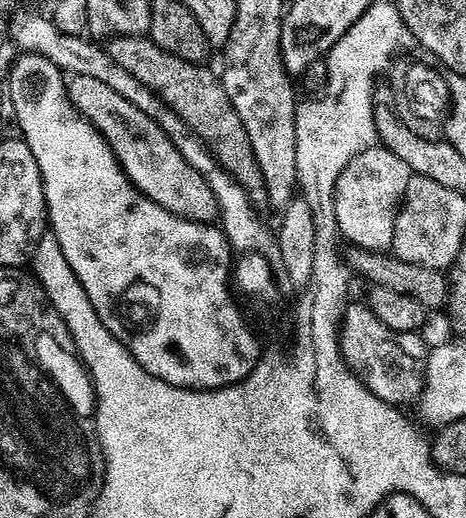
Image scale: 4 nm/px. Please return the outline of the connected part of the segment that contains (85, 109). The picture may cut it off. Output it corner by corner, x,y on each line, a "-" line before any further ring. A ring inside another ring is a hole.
86,75
71,76
66,83
66,95
75,109
91,121
98,128
99,135
108,143
108,147
118,160
118,165
125,171
126,178
137,187
148,199
152,199
160,207
164,207
177,217
186,217
190,221
210,223
219,216
217,201
213,197
208,183
193,167
189,166
177,147
170,141
169,135
157,125
153,119
140,111
126,98
122,98
112,88
99,80
89,78

